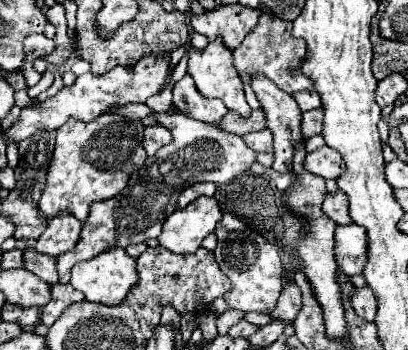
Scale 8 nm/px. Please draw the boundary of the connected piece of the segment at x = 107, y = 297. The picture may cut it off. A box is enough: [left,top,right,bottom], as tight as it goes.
[71,248,137,304]

